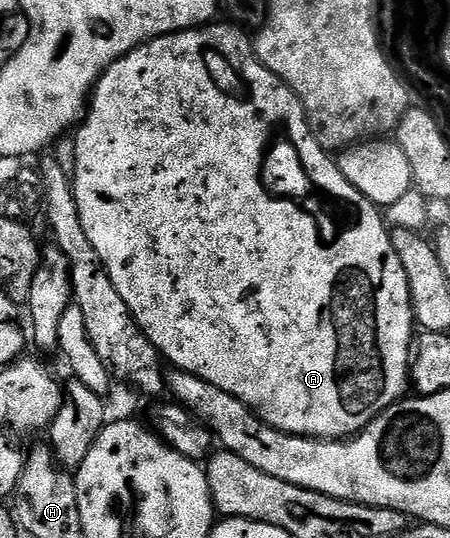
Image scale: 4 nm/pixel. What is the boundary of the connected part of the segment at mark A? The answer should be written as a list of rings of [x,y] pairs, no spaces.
[[[207,25],[196,27],[192,31],[178,31],[174,35],[162,35],[158,39],[148,41],[136,49],[129,51],[123,59],[116,60],[111,67],[98,79],[98,84],[88,100],[88,110],[77,128],[78,136],[72,140],[74,148],[74,173],[72,184],[76,197],[76,209],[80,209],[80,225],[84,225],[84,233],[88,233],[88,241],[92,241],[92,249],[100,253],[100,261],[112,277],[112,285],[116,285],[116,293],[124,297],[124,305],[132,309],[132,317],[140,325],[140,329],[152,341],[152,345],[160,348],[163,360],[174,362],[173,366],[180,371],[200,377],[216,389],[224,389],[224,393],[232,393],[245,407],[251,407],[265,423],[272,425],[278,431],[289,435],[302,435],[305,439],[348,439],[363,431],[372,420],[384,409],[388,409],[407,394],[412,383],[412,344],[416,339],[416,324],[414,322],[414,306],[410,300],[408,289],[408,273],[404,273],[404,265],[400,265],[400,257],[396,257],[396,249],[390,240],[391,232],[386,231],[386,223],[382,220],[383,212],[374,206],[364,193],[360,193],[340,173],[337,162],[328,154],[326,148],[318,144],[318,137],[306,119],[306,110],[294,95],[294,90],[280,77],[276,77],[258,60],[254,51],[251,36],[245,30],[234,25],[214,27]]]

